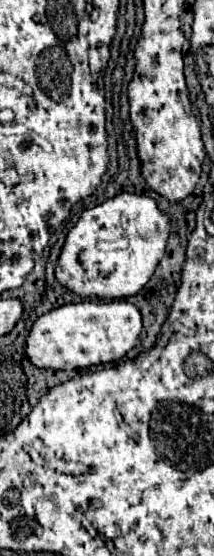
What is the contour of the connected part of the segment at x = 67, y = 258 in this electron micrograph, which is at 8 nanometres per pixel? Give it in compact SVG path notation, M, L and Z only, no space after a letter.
M119 193L117 197L83 211L63 245L55 277L81 297L125 299L137 295L165 255L171 219L147 195Z

